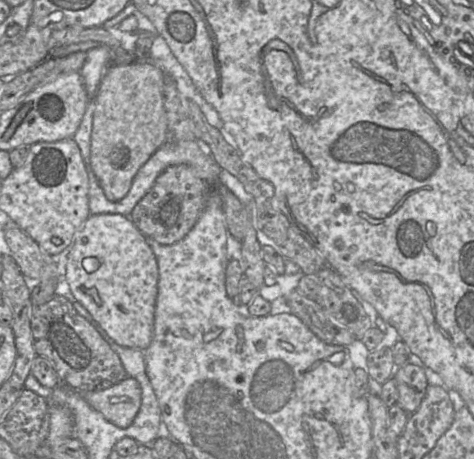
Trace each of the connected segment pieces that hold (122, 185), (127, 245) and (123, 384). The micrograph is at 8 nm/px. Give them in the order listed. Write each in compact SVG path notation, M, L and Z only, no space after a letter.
M147 62L111 64L103 75L93 114L91 167L112 202L127 195L139 169L166 142L163 80L163 71Z
M90 214L68 249L64 279L73 296L117 344L142 351L151 344L158 296L158 265L145 235L129 216Z
M131 377L100 391L82 393L86 401L117 427L129 427L142 402L142 389L139 382Z

